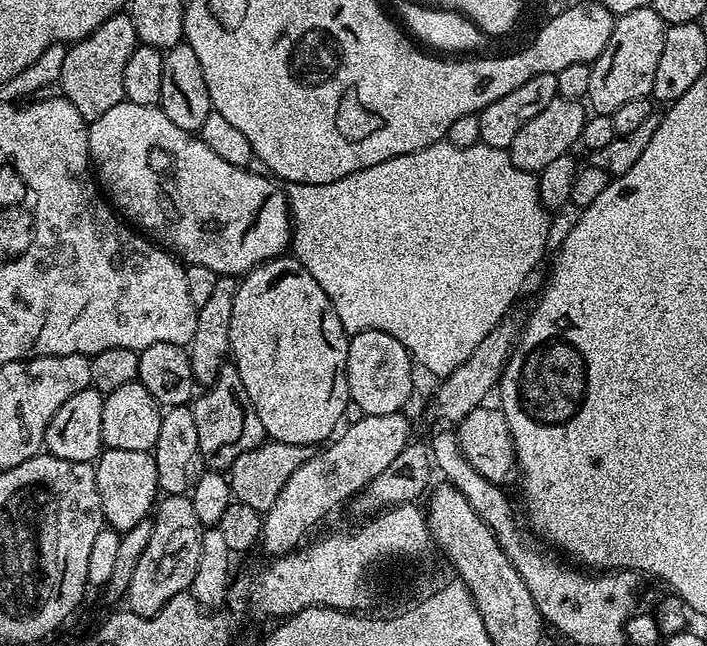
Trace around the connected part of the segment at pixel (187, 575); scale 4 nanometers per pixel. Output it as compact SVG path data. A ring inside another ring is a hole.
M186 494L164 496L157 503L152 521L150 543L142 552L142 558L138 558L124 595L127 609L140 617L156 616L170 598L187 591L195 583L205 530L191 497Z

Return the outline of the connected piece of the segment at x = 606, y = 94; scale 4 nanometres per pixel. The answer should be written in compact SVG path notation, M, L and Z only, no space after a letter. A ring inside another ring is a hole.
M651 6L615 17L606 50L602 50L598 59L591 63L590 90L586 100L590 108L592 103L593 113L610 114L633 98L651 97L654 73L662 58L665 27L664 19Z

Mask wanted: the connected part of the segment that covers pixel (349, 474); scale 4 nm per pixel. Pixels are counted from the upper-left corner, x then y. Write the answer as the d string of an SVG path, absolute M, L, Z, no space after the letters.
M404 412L361 415L360 420L354 421L348 429L345 427L331 443L321 447L310 459L302 462L298 470L294 470L290 482L286 482L282 494L278 494L278 498L274 500L274 506L263 513L262 548L269 552L269 557L285 556L288 552L296 551L309 535L307 532L323 516L330 515L339 504L346 503L348 499L349 503L353 497L363 492L371 480L378 478L378 474L382 474L382 470L386 470L386 466L390 466L390 462L394 462L398 454L402 454L402 450L410 442L406 417Z

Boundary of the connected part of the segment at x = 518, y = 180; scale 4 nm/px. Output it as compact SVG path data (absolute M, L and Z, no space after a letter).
M445 138L417 152L402 154L398 158L378 162L378 166L346 174L346 178L338 178L338 182L288 184L288 210L292 213L290 248L303 268L310 270L310 278L314 278L314 282L322 286L326 298L330 298L334 314L338 314L338 322L342 322L345 332L351 334L362 330L382 330L390 334L390 338L398 338L398 342L406 346L419 367L421 364L430 375L443 378L458 370L458 366L466 362L466 358L470 358L474 350L478 350L478 342L482 342L482 338L486 338L486 334L490 334L490 330L494 330L494 326L498 326L509 315L508 307L515 302L520 287L539 266L540 259L548 248L550 212L540 201L536 178L535 172L518 170L506 148L495 148L481 143L463 148L454 146Z

